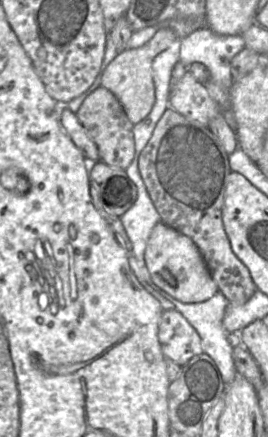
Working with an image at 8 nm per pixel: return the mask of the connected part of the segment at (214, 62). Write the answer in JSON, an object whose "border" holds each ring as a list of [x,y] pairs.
{"border":[[[207,25],[180,39],[180,61],[186,67],[186,72],[189,72],[187,67],[193,62],[200,62],[207,67],[209,78],[204,85],[210,96],[219,104],[227,124],[234,132],[236,122],[230,100],[230,90],[234,83],[231,60],[244,48],[246,48],[245,42],[241,35],[219,35]]]}

